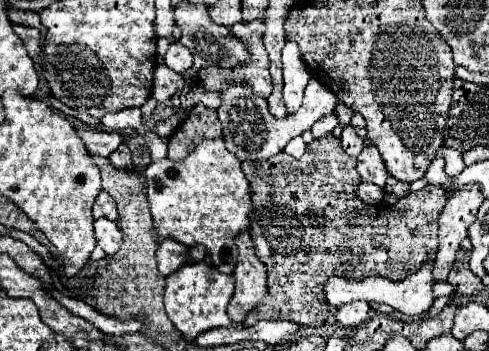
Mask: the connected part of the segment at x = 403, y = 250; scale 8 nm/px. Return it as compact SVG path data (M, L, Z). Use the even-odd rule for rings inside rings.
M331 133L331 135L325 135L323 139L313 139L307 149L305 149L305 155L301 159L293 159L289 157L287 153L279 153L267 161L245 161L241 165L249 185L251 185L251 199L253 199L253 211L251 211L251 237L253 237L253 245L255 245L255 251L257 251L257 257L261 261L265 261L265 267L267 267L267 273L269 273L269 293L267 297L261 301L259 307L255 307L247 319L245 319L245 325L255 325L257 321L261 319L287 319L287 321L295 321L303 327L319 327L323 323L329 321L329 307L327 307L327 297L325 297L325 285L327 285L327 279L331 277L345 277L345 279L365 279L365 277L385 277L385 279L391 279L391 281L399 281L399 279L405 279L407 275L413 275L419 267L423 267L423 263L427 259L431 259L431 255L435 253L437 249L437 217L447 201L447 195L443 193L443 189L439 187L423 187L421 191L415 191L415 193L409 193L407 197L399 199L395 205L387 205L387 203L379 203L379 205L367 205L363 203L359 197L357 197L357 185L359 185L359 173L355 171L355 159L353 157L347 157L347 153L341 149L341 141ZM351 263L355 263L355 271L359 271L357 277L353 275L347 275L347 267L351 267Z

